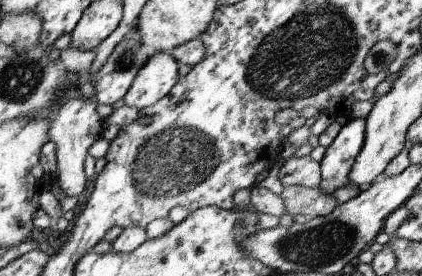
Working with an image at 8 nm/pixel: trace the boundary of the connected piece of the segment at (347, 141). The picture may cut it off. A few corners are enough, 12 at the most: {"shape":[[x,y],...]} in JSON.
{"shape":[[365,120],[342,126],[319,162],[322,194],[349,183]]}

